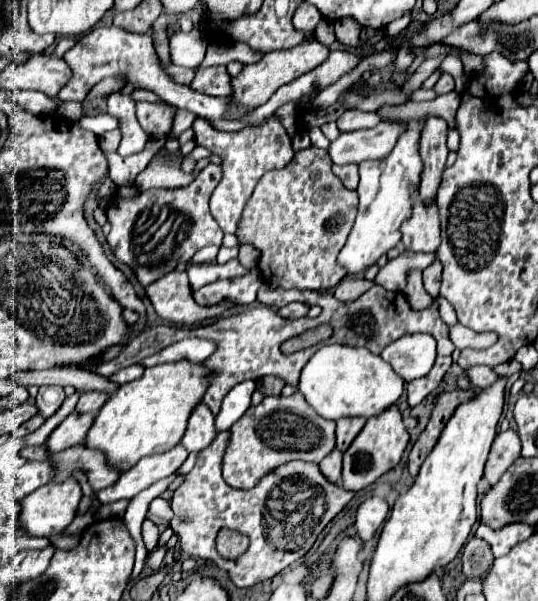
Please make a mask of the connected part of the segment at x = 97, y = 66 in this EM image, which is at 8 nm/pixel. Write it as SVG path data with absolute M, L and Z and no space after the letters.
M114 25L112 27L96 27L90 33L82 35L81 40L70 51L66 51L66 61L74 69L74 77L60 89L58 97L62 101L84 101L84 97L92 85L96 85L98 81L102 81L106 77L116 77L124 83L136 83L138 87L150 89L162 101L168 101L170 105L176 105L178 109L192 111L204 119L212 119L212 121L226 119L226 113L234 107L232 97L210 97L206 93L192 89L190 85L176 83L166 73L164 65L160 63L150 33L144 33L144 35L128 33Z

